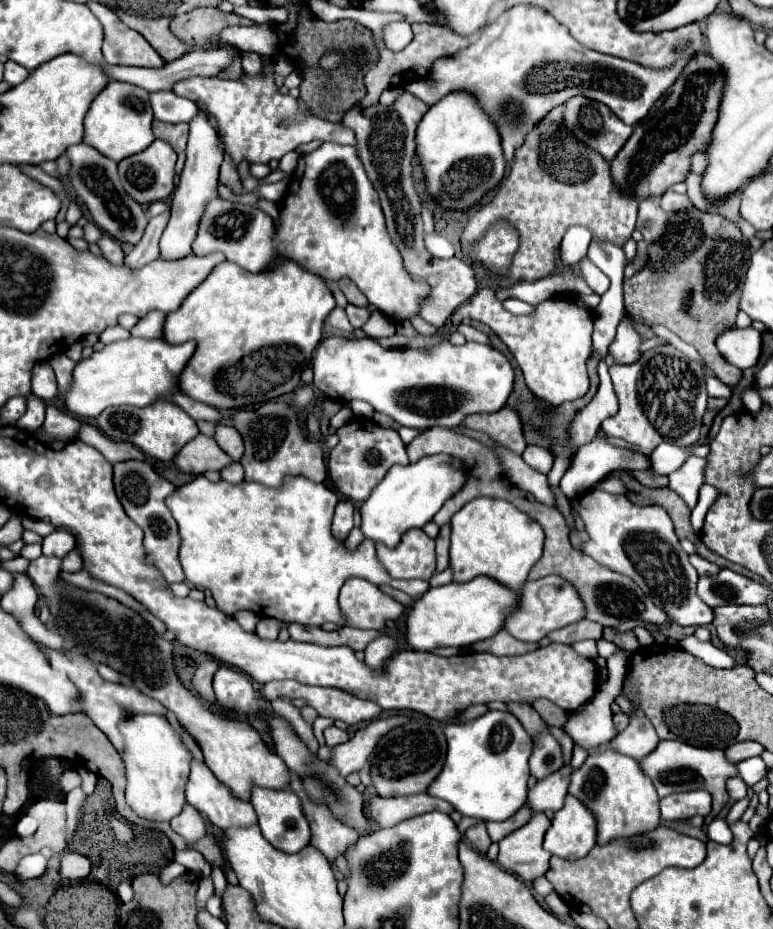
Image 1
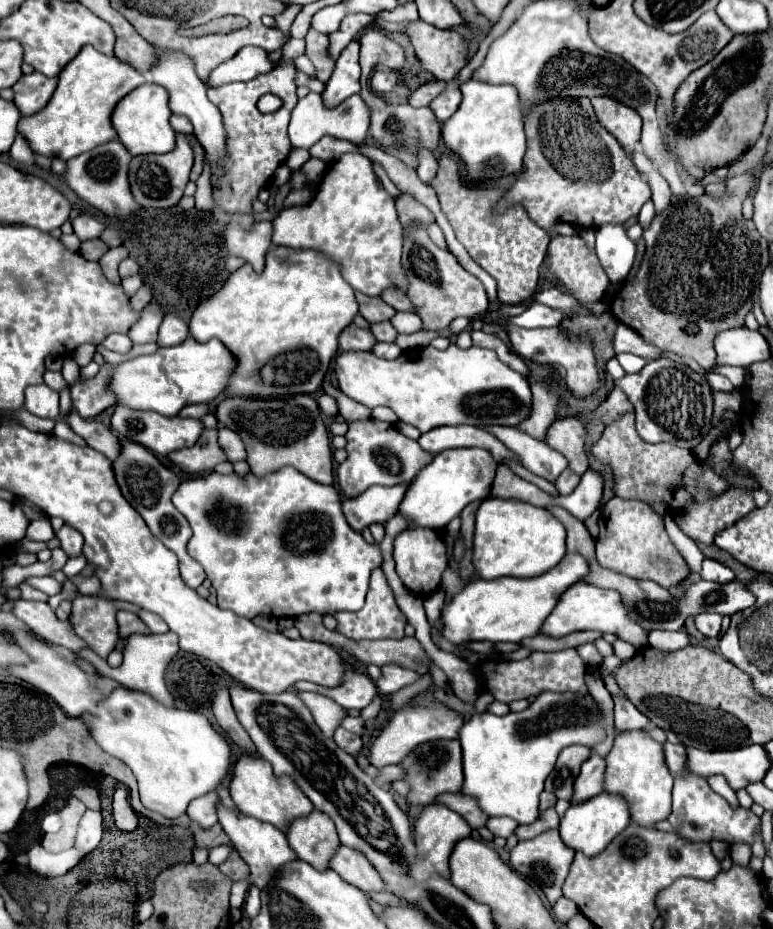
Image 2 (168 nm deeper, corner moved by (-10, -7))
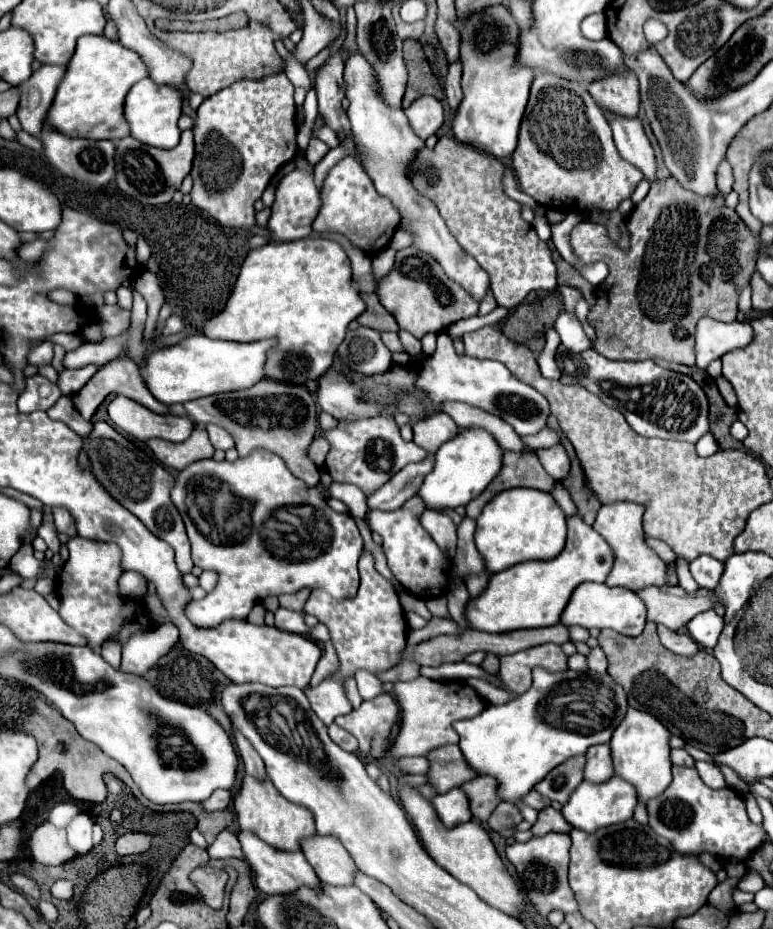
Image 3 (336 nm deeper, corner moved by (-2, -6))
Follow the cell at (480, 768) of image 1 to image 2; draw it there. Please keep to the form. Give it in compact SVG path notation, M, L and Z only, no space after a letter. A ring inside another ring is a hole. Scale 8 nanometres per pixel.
M541 692L529 708L495 716L491 712L473 714L459 730L463 748L463 794L477 798L489 816L509 816L519 824L529 824L539 816L539 794L557 756L571 744L593 748L605 740L601 710L591 694L573 696L573 692Z

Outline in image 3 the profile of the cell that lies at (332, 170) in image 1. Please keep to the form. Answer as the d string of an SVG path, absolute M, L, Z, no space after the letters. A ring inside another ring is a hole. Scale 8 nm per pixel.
M345 157L329 171L323 183L321 209L311 227L317 233L341 233L351 241L351 245L373 255L389 245L399 221L399 211L387 197L375 191L373 181L369 179L361 163L355 157Z

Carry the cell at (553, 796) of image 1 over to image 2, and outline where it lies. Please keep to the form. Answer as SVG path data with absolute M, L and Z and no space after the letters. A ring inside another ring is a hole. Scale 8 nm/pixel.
M591 754L589 760L585 760L585 764L581 766L581 774L575 780L573 804L601 794L603 778L605 778L605 758L599 754Z

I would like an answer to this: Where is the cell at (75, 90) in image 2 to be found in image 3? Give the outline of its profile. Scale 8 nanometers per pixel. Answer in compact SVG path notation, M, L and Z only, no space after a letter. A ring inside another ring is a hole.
M83 35L77 39L75 53L43 123L67 137L123 139L129 135L129 127L123 119L125 95L137 81L145 77L145 65L135 51L125 49L121 43L105 39L103 35Z

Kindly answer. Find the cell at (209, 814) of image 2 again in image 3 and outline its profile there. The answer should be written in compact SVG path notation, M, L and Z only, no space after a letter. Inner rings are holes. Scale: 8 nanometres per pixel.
M218 789L213 792L213 795L211 795L209 799L205 799L205 801L201 803L201 807L203 807L205 811L213 813L213 811L219 811L219 809L226 809L229 801L231 801L231 791Z

